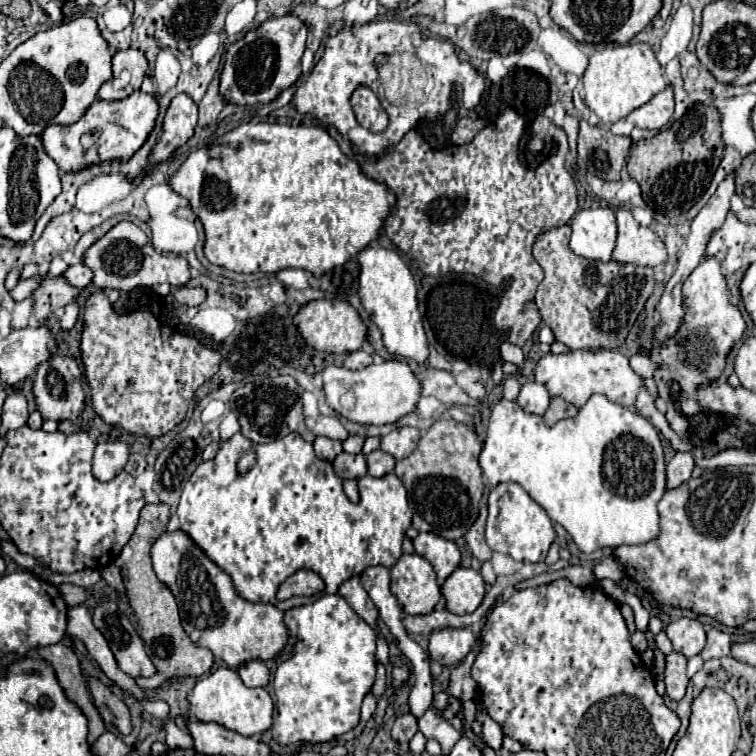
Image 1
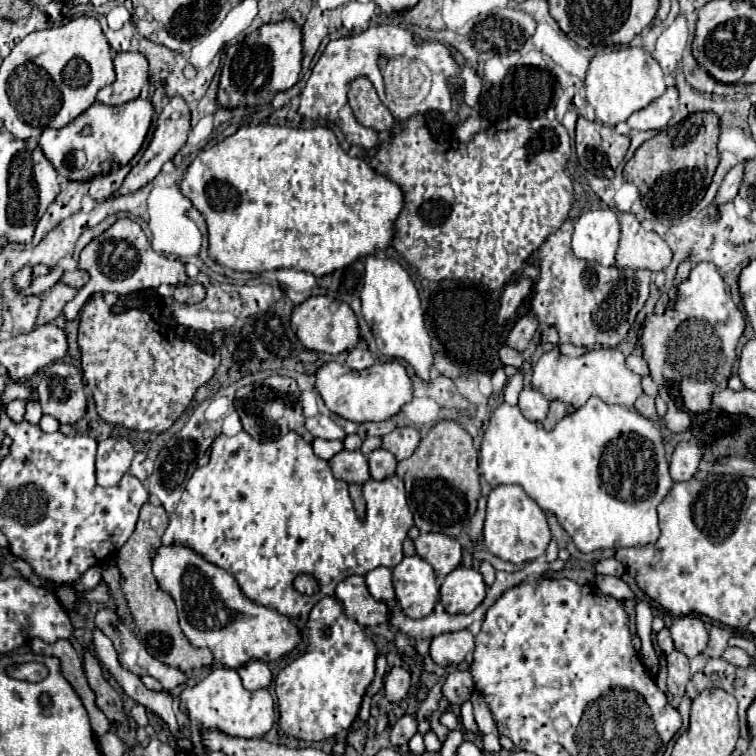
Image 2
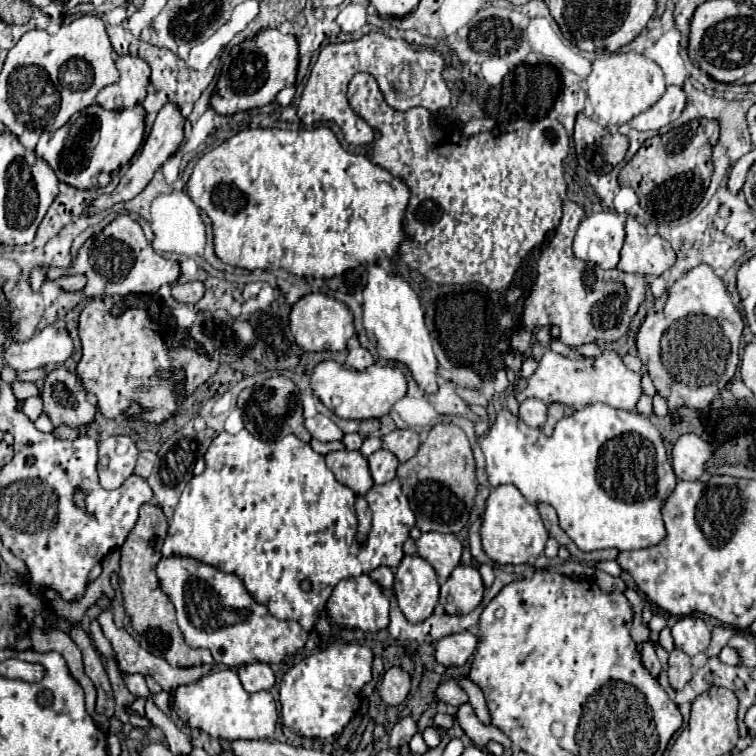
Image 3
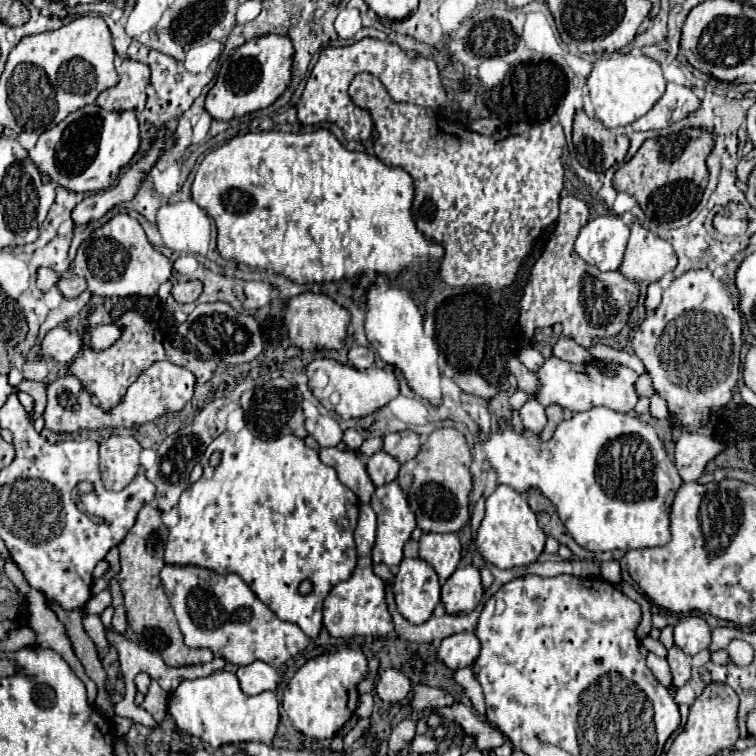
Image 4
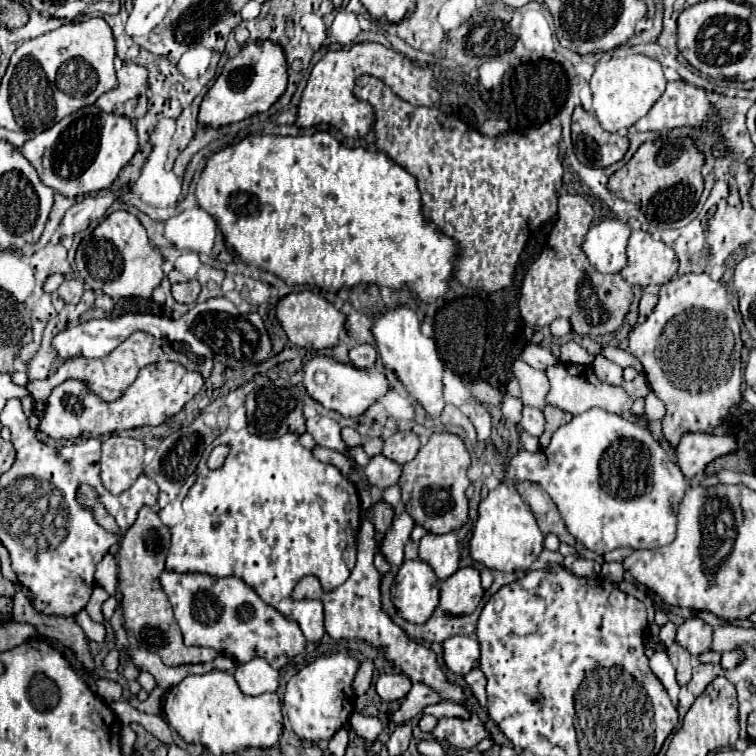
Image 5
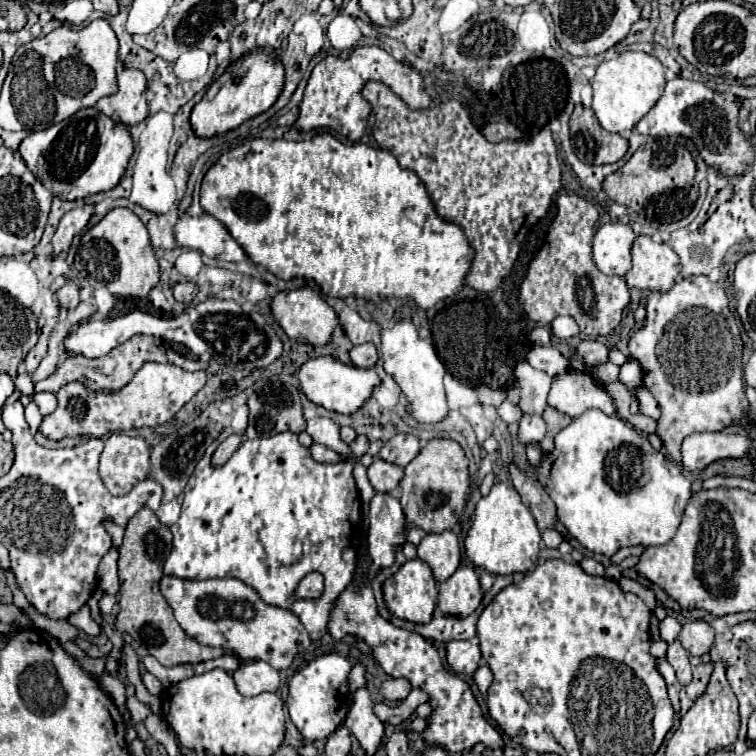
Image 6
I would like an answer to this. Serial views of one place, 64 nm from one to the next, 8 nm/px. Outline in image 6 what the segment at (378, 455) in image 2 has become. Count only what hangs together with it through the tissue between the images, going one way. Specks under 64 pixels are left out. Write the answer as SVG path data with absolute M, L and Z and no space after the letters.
M374 458L374 462L368 466L368 480L376 492L396 490L402 476L404 476L404 470L400 466L388 464L382 458Z

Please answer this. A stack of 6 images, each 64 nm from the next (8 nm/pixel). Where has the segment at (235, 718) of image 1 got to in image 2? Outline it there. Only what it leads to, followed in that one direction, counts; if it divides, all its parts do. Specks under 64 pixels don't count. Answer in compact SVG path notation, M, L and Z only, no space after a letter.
M218 668L212 670L194 688L186 688L180 694L182 710L196 720L202 728L222 730L230 736L260 738L274 726L274 700L268 690L246 690L236 670Z

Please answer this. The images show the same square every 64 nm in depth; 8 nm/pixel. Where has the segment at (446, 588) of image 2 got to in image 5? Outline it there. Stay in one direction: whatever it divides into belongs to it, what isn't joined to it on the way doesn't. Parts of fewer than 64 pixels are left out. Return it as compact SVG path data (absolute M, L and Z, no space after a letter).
M474 566L460 568L440 586L440 608L446 614L468 614L474 612L484 596L480 586L480 572Z

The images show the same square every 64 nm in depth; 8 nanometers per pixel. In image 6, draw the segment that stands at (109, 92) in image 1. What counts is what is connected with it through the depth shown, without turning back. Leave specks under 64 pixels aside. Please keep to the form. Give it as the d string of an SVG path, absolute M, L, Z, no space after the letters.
M122 68L118 72L118 92L104 96L96 102L96 108L110 116L114 122L134 126L148 116L146 102L146 76L136 68Z

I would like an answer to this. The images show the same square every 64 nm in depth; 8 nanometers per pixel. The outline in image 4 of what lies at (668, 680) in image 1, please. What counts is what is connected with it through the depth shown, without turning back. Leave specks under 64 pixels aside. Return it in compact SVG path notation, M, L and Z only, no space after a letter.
M672 646L668 650L666 660L668 660L670 670L672 670L672 684L676 688L682 688L690 680L690 662L692 662L692 656L684 654L678 646Z

